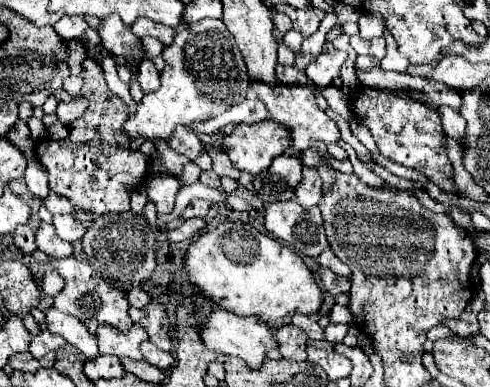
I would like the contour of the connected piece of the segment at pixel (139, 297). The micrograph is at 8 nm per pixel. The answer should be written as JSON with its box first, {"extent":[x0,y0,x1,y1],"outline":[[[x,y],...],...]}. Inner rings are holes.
{"extent":[127,287,149,323],"outline":[[[135,287],[127,291],[127,301],[129,301],[129,317],[133,323],[139,323],[139,319],[143,319],[143,307],[149,303],[149,293]]]}

